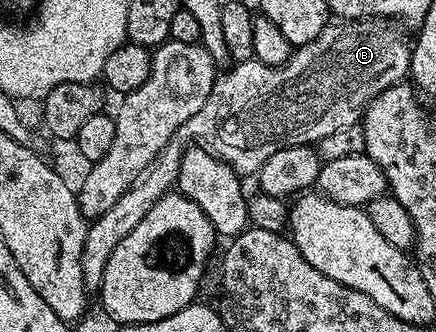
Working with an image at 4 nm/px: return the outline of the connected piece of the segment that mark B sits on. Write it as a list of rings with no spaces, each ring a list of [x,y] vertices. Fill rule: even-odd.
[[[385,17],[355,19],[350,23],[329,23],[321,35],[317,35],[317,39],[298,46],[291,58],[282,65],[266,65],[252,59],[232,64],[223,71],[228,73],[220,72],[213,91],[209,91],[209,99],[205,99],[205,107],[201,107],[193,119],[186,121],[171,136],[168,145],[159,152],[157,159],[153,159],[151,168],[132,183],[131,189],[125,191],[125,195],[121,195],[121,199],[117,199],[109,211],[88,224],[83,248],[83,282],[88,294],[98,294],[105,275],[105,263],[109,255],[113,255],[113,247],[117,247],[117,243],[121,243],[121,239],[125,239],[125,235],[129,235],[129,231],[133,231],[133,227],[145,219],[149,207],[153,207],[157,199],[172,192],[179,179],[179,164],[185,147],[194,143],[206,149],[212,157],[220,157],[236,173],[255,175],[265,159],[269,159],[269,155],[277,155],[277,151],[285,147],[315,145],[325,139],[325,135],[333,135],[333,131],[342,131],[344,127],[360,124],[367,104],[381,95],[381,91],[400,84],[410,74],[412,42],[398,28],[402,29],[394,20]]]

